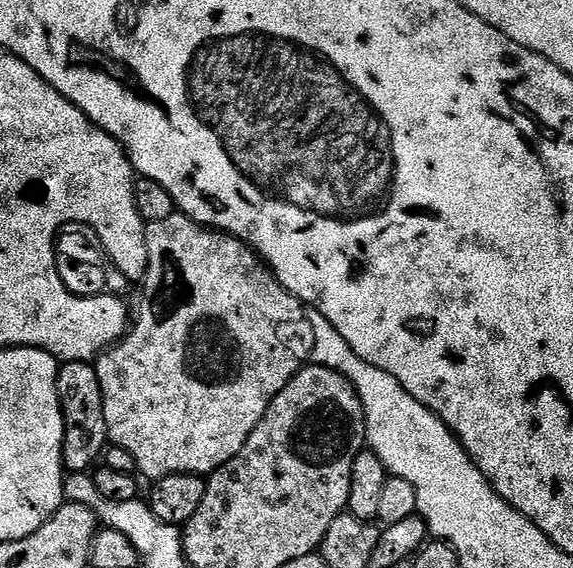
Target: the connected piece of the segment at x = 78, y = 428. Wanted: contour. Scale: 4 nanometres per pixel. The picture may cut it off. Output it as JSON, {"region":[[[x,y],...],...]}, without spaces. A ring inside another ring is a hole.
{"region":[[[67,360],[60,365],[59,403],[63,409],[63,469],[72,474],[90,471],[109,445],[101,380],[97,380],[97,372],[90,361]]]}

